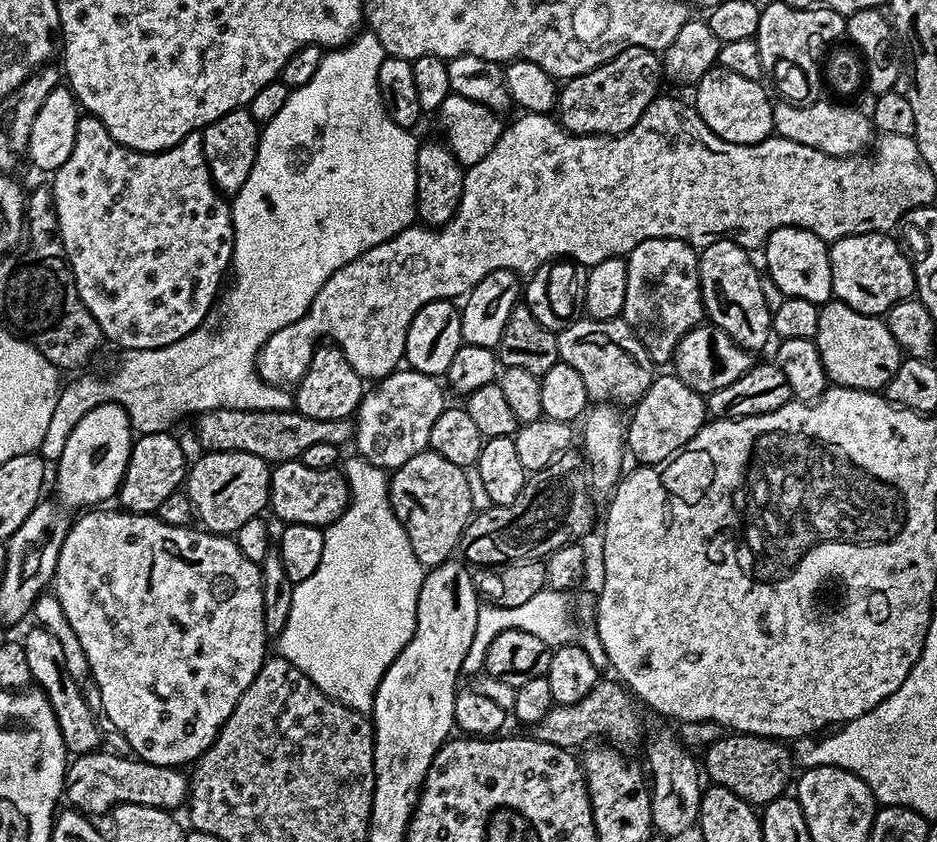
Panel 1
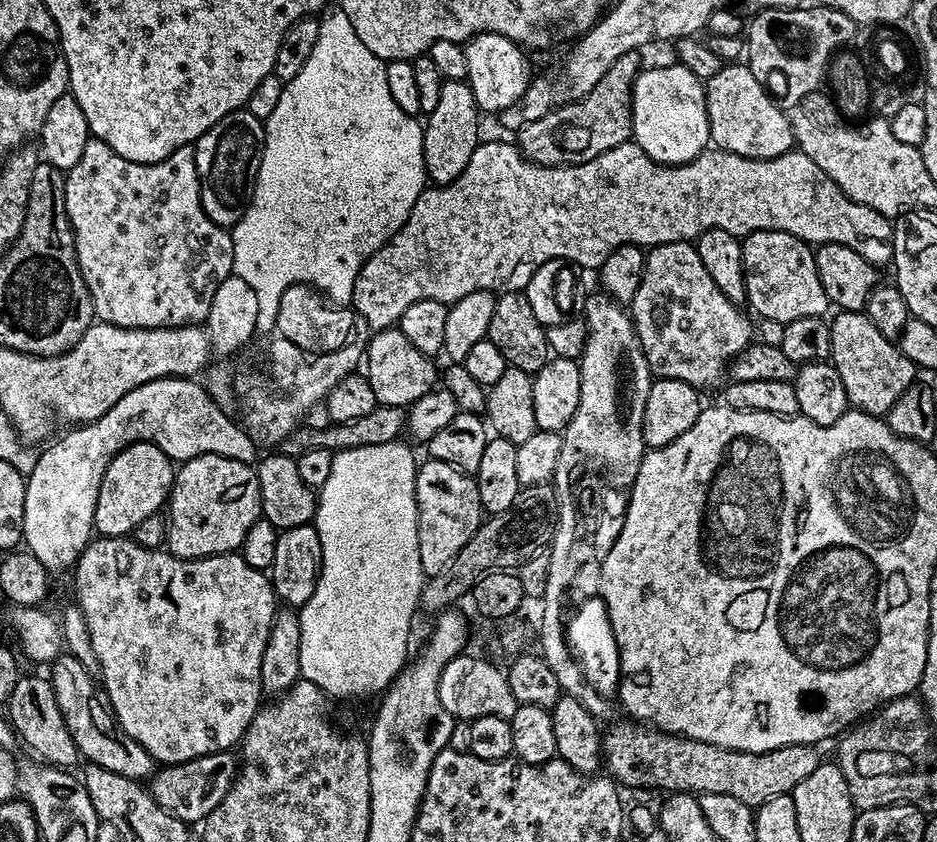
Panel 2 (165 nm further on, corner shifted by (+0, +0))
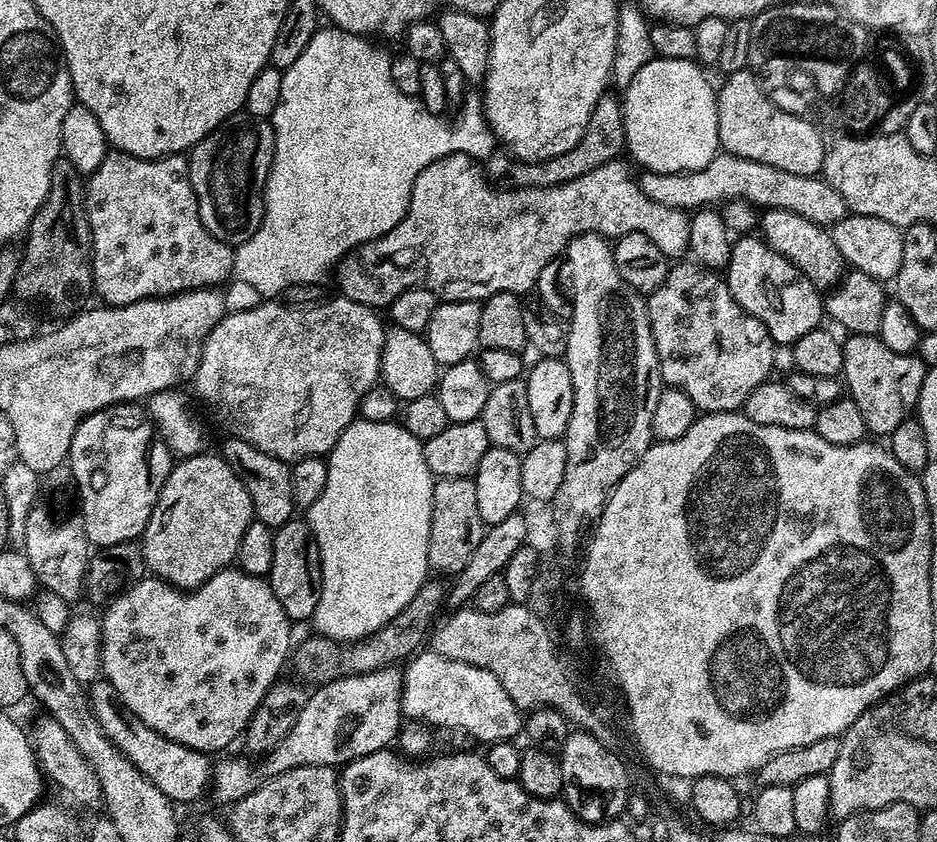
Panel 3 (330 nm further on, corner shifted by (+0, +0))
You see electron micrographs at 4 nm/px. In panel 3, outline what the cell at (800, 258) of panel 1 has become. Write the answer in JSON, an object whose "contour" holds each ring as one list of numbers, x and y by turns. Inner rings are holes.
{"contour":[[744,234,733,243,726,279,738,306,758,318,777,344,796,344,804,334,821,327,825,319,826,304,821,289,815,288,802,270,782,258,759,235]]}

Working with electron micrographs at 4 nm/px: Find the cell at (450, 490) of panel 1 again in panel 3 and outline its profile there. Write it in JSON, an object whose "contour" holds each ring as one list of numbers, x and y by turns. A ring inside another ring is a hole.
{"contour":[[437,479,434,483,434,502,432,503,432,522,430,524,430,550,428,567,441,577,456,578,466,569,467,563,478,549,478,544,486,531,484,519,478,514,478,494,471,479]]}

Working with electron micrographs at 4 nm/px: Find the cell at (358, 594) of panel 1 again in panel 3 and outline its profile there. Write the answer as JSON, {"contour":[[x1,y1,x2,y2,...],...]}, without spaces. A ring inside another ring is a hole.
{"contour":[[357,418,342,438,338,440,327,457,328,473,326,474,326,490,322,490,322,498,314,502,312,508,307,509,306,519,314,530,314,538,320,547,320,565,322,566,322,590,318,598,318,610,312,615,311,623,316,624,315,631,322,636,328,636,337,642,355,642,385,628,396,615,418,594,424,581,429,579,428,551,430,550,430,524,432,522,432,503,434,502,434,477,430,466,426,466,424,446,422,441,414,438,403,426,403,423,387,420,386,422,370,422]]}

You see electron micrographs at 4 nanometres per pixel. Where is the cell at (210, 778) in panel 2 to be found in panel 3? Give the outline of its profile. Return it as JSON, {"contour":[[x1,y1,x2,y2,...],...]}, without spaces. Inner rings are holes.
{"contour":[[396,666,379,668,374,672,358,676,340,676,339,679,332,680,329,684,317,687,313,691,316,693,313,696,311,693,305,699,304,707,300,709,290,734,272,753,261,759,264,761,257,768,240,756,232,756,229,760,224,760,221,764,217,763,213,767,210,796,213,796,220,804,234,806,239,800,251,794,255,788,259,788,265,778,275,778,284,772,306,766,319,766,320,764,343,766,366,754,385,751,391,745,388,743,391,740,393,743,402,731,402,723,400,724,400,720,402,721,402,689,404,689,404,673]]}

